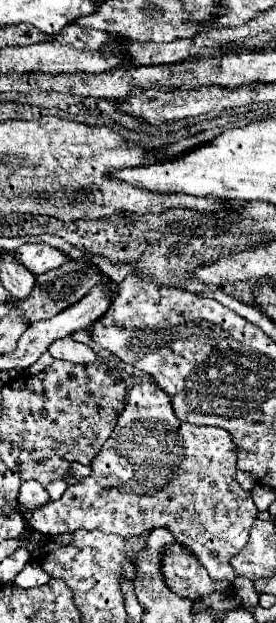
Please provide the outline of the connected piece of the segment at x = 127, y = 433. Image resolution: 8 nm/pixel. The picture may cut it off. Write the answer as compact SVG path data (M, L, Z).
M134 385L128 393L126 407L118 417L112 437L92 459L90 467L92 473L82 481L70 485L58 501L48 501L32 511L22 509L16 501L16 507L26 523L48 537L76 529L100 529L104 533L114 533L120 537L140 537L156 527L166 527L176 537L176 543L180 543L186 551L198 557L212 581L234 583L236 571L232 569L230 559L246 545L258 511L250 491L242 491L242 487L234 479L236 443L226 429L182 423L174 417L170 397L162 389L158 389L158 385Z

